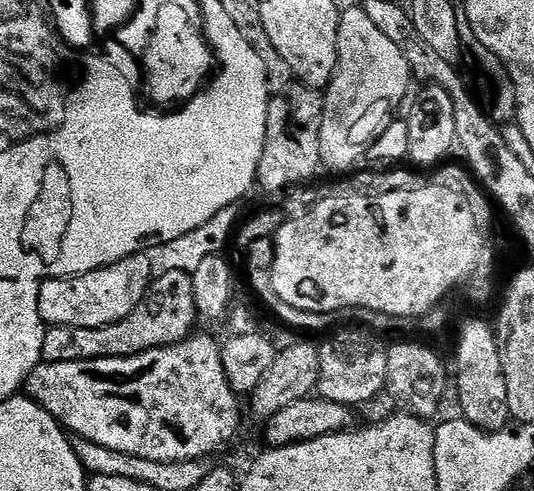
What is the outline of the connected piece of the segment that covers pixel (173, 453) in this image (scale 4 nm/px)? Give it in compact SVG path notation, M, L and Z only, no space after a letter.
M196 332L183 342L178 342L165 348L150 350L137 356L125 356L124 358L106 358L105 360L85 360L84 362L66 362L57 364L56 362L42 361L39 367L27 377L25 387L26 397L32 398L38 406L43 406L59 422L64 430L72 435L87 440L93 440L95 444L101 444L103 448L109 448L113 452L121 452L129 456L137 456L147 460L157 460L158 462L198 462L210 459L210 454L218 452L222 446L227 446L239 434L239 425L243 422L243 414L239 411L240 395L235 393L227 373L223 367L223 351L220 343L214 342L207 334Z

